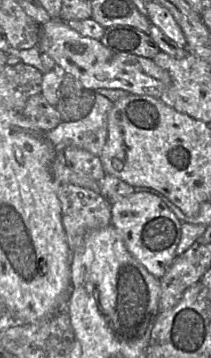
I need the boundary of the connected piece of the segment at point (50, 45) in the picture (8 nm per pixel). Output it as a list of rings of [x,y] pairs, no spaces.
[[[51,19],[40,26],[39,46],[41,54],[46,52],[57,66],[72,75],[84,87],[94,91],[121,89],[130,94],[159,99],[171,84],[169,72],[159,67],[152,59],[112,51],[100,40],[82,36],[61,19]]]

